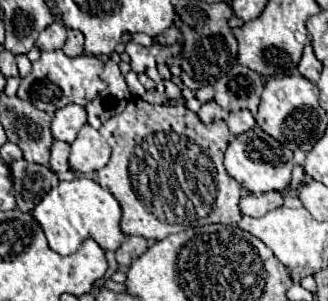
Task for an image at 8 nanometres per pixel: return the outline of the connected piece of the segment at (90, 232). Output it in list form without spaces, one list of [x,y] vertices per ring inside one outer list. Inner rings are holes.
[[[74,178],[70,182],[60,182],[58,186],[54,186],[40,200],[40,204],[34,208],[32,214],[40,222],[50,248],[66,256],[76,252],[84,238],[96,240],[102,250],[116,250],[126,240],[126,234],[122,234],[120,230],[120,212],[122,210],[118,200],[108,190],[104,190],[98,182],[90,178]],[[50,226],[52,226],[52,232],[50,232]]]

